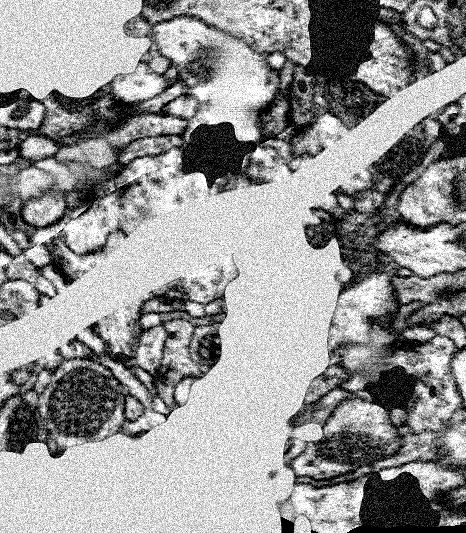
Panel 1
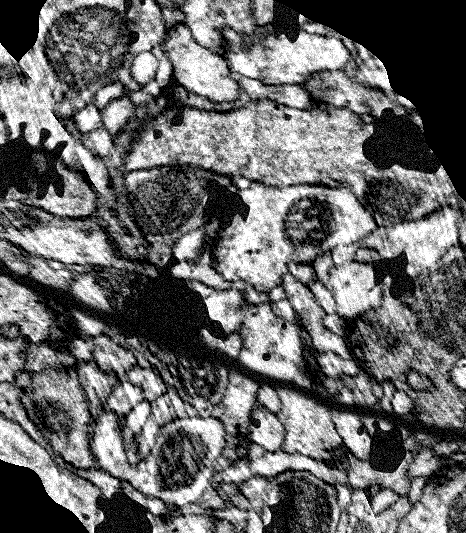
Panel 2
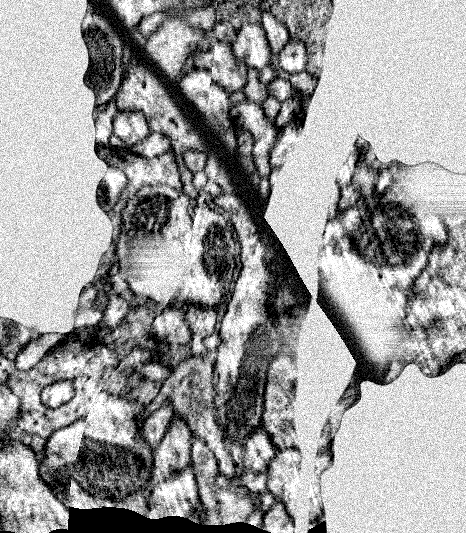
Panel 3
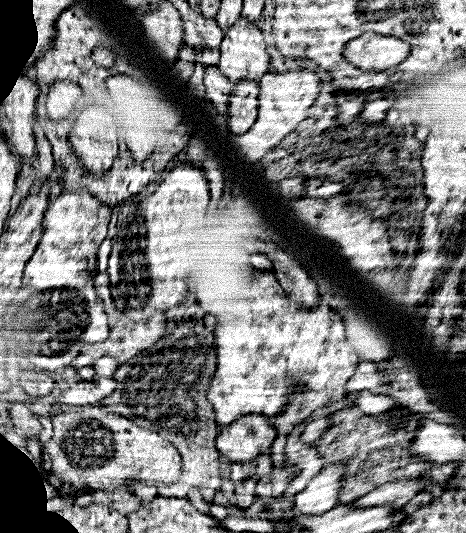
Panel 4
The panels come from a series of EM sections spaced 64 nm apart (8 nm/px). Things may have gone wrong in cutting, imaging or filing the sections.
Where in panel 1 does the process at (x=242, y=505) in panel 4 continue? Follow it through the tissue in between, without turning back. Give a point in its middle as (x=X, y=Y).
(x=32, y=183)

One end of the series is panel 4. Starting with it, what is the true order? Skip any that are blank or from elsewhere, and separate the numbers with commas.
4, 3, 2, 1

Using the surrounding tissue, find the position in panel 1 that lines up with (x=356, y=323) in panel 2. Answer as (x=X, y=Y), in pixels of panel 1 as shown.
(x=102, y=106)

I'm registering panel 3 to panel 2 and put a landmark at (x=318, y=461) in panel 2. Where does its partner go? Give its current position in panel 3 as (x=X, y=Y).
(x=129, y=70)

